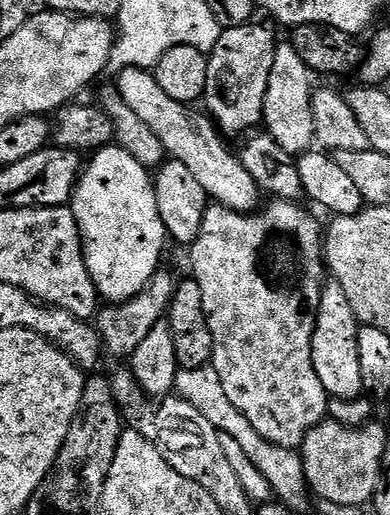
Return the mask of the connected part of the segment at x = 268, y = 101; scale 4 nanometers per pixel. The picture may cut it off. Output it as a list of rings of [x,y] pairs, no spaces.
[[[279,43],[270,68],[268,90],[265,93],[263,120],[265,132],[277,139],[281,151],[292,155],[302,155],[316,144],[313,131],[313,74],[305,67],[305,59],[297,55],[297,51],[289,43]]]

